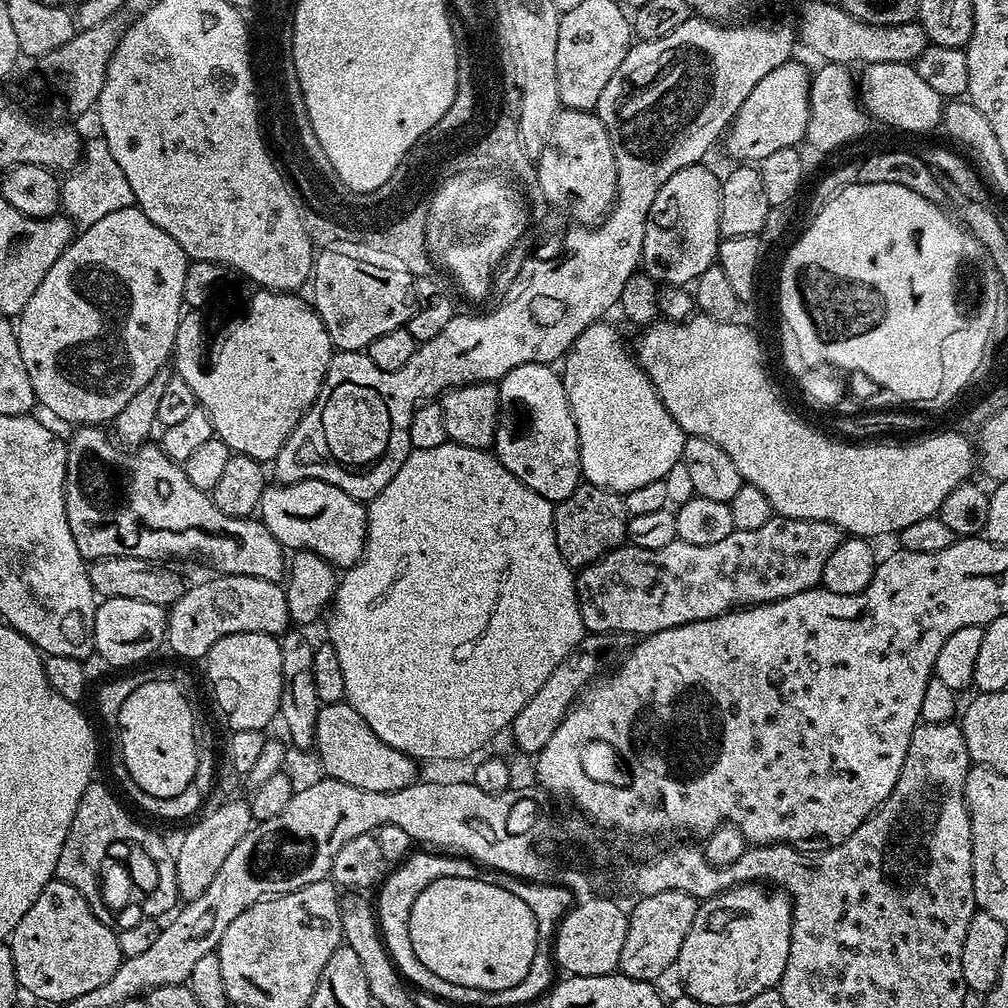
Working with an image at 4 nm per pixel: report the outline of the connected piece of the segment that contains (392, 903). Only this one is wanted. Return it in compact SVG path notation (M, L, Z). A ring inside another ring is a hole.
M416 850L409 853L403 863L393 867L389 872L391 873L389 875L387 873L379 885L379 888L381 888L378 898L376 897L377 920L380 924L380 933L384 945L386 945L396 968L399 969L401 976L404 978L408 974L408 968L404 968L404 964L422 964L417 954L414 953L409 932L410 910L413 909L418 894L422 894L422 890L430 886L431 882L437 881L438 878L470 877L477 879L480 868L479 865L464 857L449 853L438 853L434 850ZM444 864L464 864L464 872L448 872L448 868L444 868ZM396 940L400 940L400 944L396 944ZM396 948L400 948L400 956L396 956ZM404 948L408 948L408 952L413 952L412 956L404 956Z

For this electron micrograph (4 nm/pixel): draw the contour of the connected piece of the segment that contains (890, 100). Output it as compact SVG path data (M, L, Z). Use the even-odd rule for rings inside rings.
M870 64L865 72L868 73L864 80L862 76L862 100L875 119L877 116L882 123L893 124L904 132L928 132L931 128L941 127L945 101L938 94L938 90L934 90L916 73L912 64Z

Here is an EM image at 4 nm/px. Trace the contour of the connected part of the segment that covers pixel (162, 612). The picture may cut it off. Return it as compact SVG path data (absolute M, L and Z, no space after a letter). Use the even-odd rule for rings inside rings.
M104 598L97 603L94 614L94 652L101 656L108 664L120 668L116 670L128 670L139 660L152 656L159 650L160 644L165 643L168 634L168 613L165 605L154 602L138 602L138 598Z

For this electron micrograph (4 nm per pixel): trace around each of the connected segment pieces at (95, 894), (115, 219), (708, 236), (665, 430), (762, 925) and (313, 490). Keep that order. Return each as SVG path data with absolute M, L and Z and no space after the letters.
M93 782L82 794L82 802L78 802L74 822L66 834L66 842L58 858L55 879L65 880L67 884L74 886L74 890L78 890L82 898L86 898L96 916L108 918L114 912L114 907L108 903L108 884L102 884L101 881L104 876L108 876L108 864L128 864L128 872L132 872L131 903L140 910L147 904L156 904L156 918L167 917L178 904L173 853L170 848L168 852L158 833L139 824L116 801L117 793L113 792L106 785Z
M135 206L114 210L89 228L83 229L79 235L77 240L75 237L64 249L54 266L50 266L38 290L34 290L34 298L26 302L15 325L16 341L20 347L22 362L26 366L26 374L30 374L30 386L34 386L34 394L41 409L44 407L46 411L53 412L58 419L65 420L71 426L104 426L107 425L107 420L108 423L115 421L122 406L126 406L126 402L130 402L130 398L134 398L134 394L138 394L138 390L149 384L154 374L158 374L158 370L173 359L180 318L186 308L182 286L186 286L186 270L190 261L182 246L178 246L178 242L174 242L174 238L170 238L170 234L166 234L162 226L154 226L154 222L146 218L144 211Z
M704 162L691 164L682 170L678 170L674 174L670 174L670 178L666 178L666 182L662 182L662 186L658 190L658 194L650 206L650 214L646 218L646 234L644 235L643 259L645 261L653 260L653 262L656 263L658 267L664 268L665 274L668 275L670 279L672 279L669 281L675 282L680 286L684 286L689 282L696 281L696 279L702 274L702 270L706 270L712 264L717 263L718 253L720 251L720 242L722 239L720 234L720 185L722 180L719 175L716 177L706 165L707 163Z
M608 322L592 324L572 343L563 357L562 379L564 389L578 426L580 439L580 471L587 483L621 494L638 490L646 482L658 482L671 477L672 467L681 463L686 434L666 410L652 380L641 372L631 351L624 348L624 340Z
M741 884L738 888L711 896L697 907L690 934L686 934L686 942L682 942L682 950L674 965L675 971L680 971L680 980L684 983L683 991L705 1006L743 1006L747 1000L754 998L754 994L779 985L786 970L786 958L790 954L791 933L792 901L779 891L754 884Z
M321 480L273 485L265 487L258 519L285 549L318 554L337 570L353 568L359 562L368 541L368 509L361 501Z

